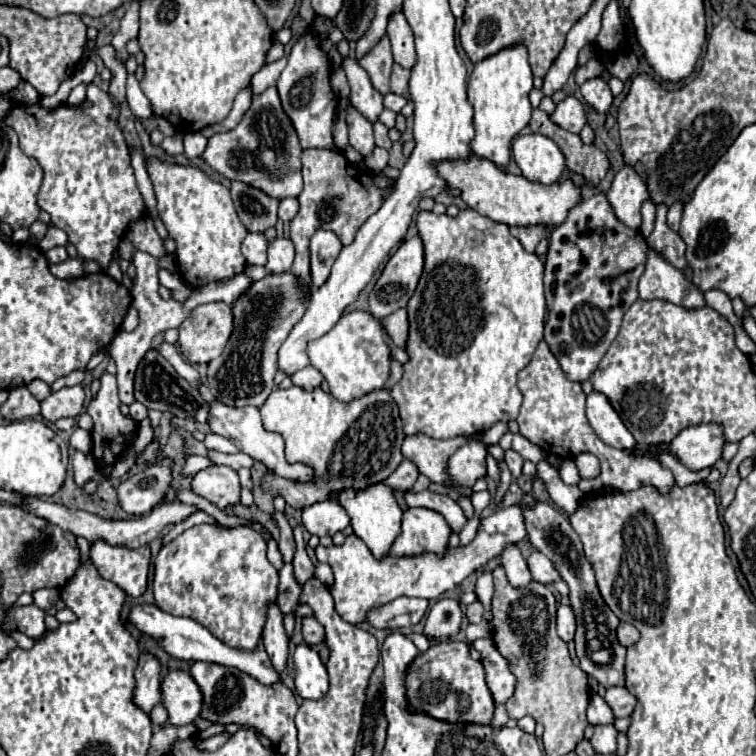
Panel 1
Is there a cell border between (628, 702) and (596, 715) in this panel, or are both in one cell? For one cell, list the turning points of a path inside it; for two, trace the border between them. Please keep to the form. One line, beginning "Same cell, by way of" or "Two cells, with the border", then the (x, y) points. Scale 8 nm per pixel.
Two cells, with the border (603, 694), (604, 700), (606, 700), (607, 705), (610, 706), (611, 713), (614, 713), (615, 719)

